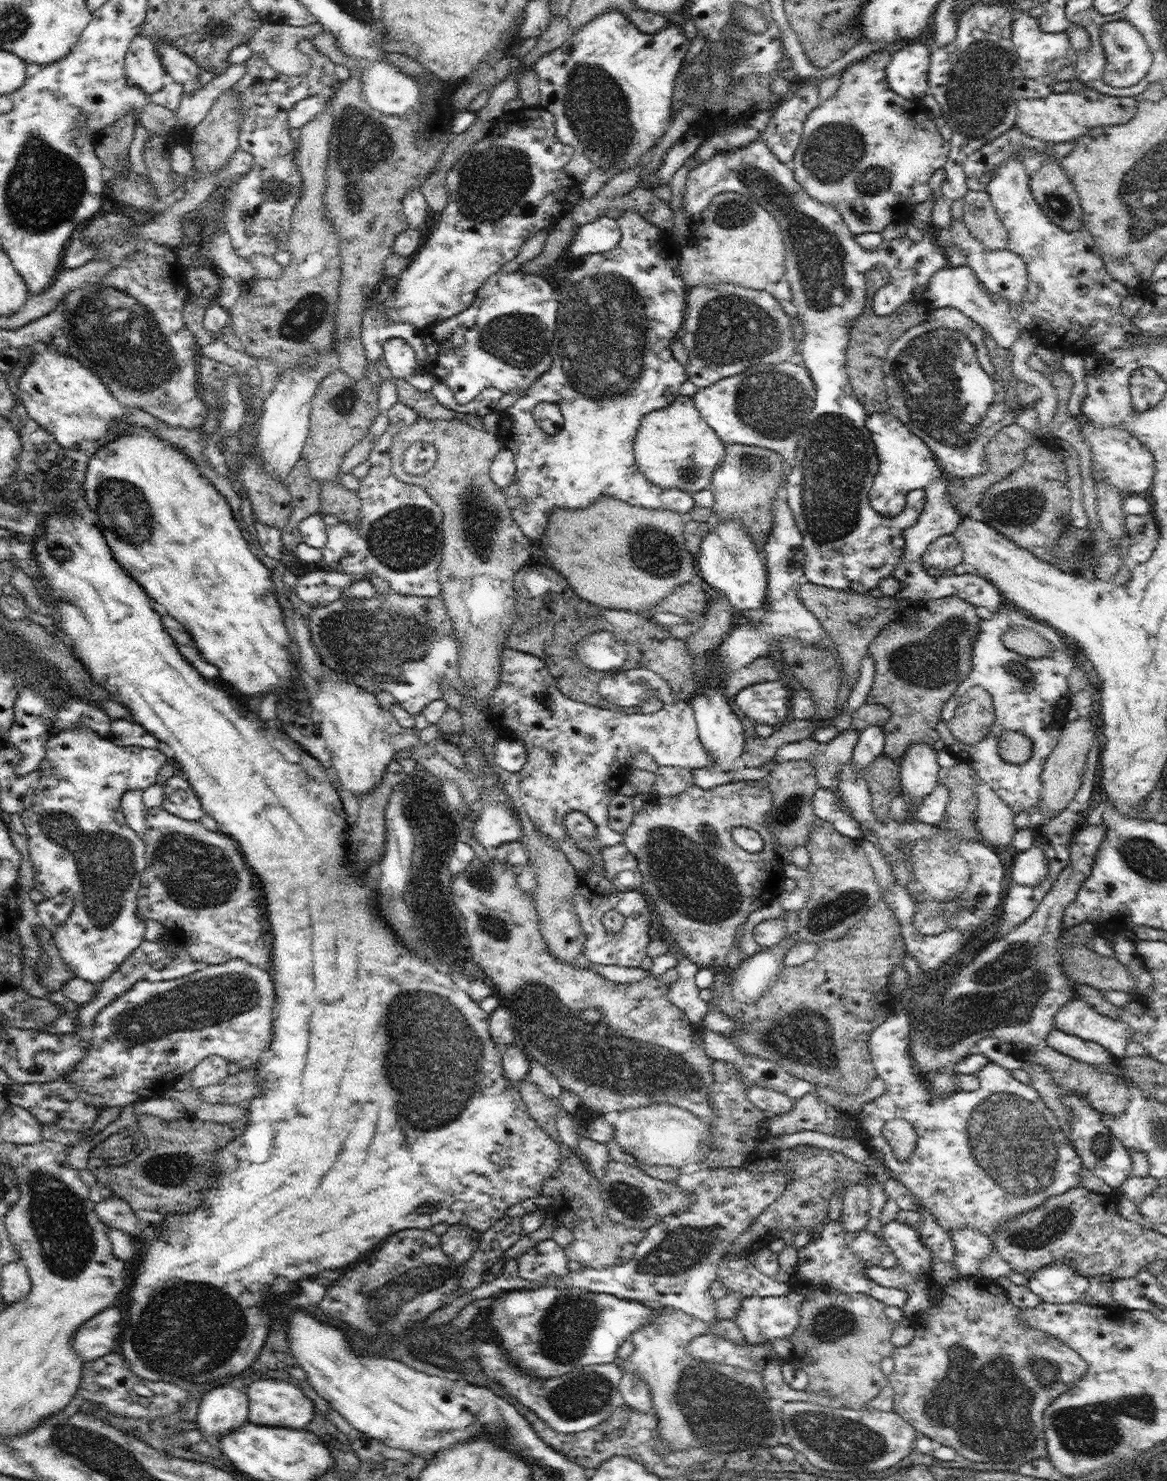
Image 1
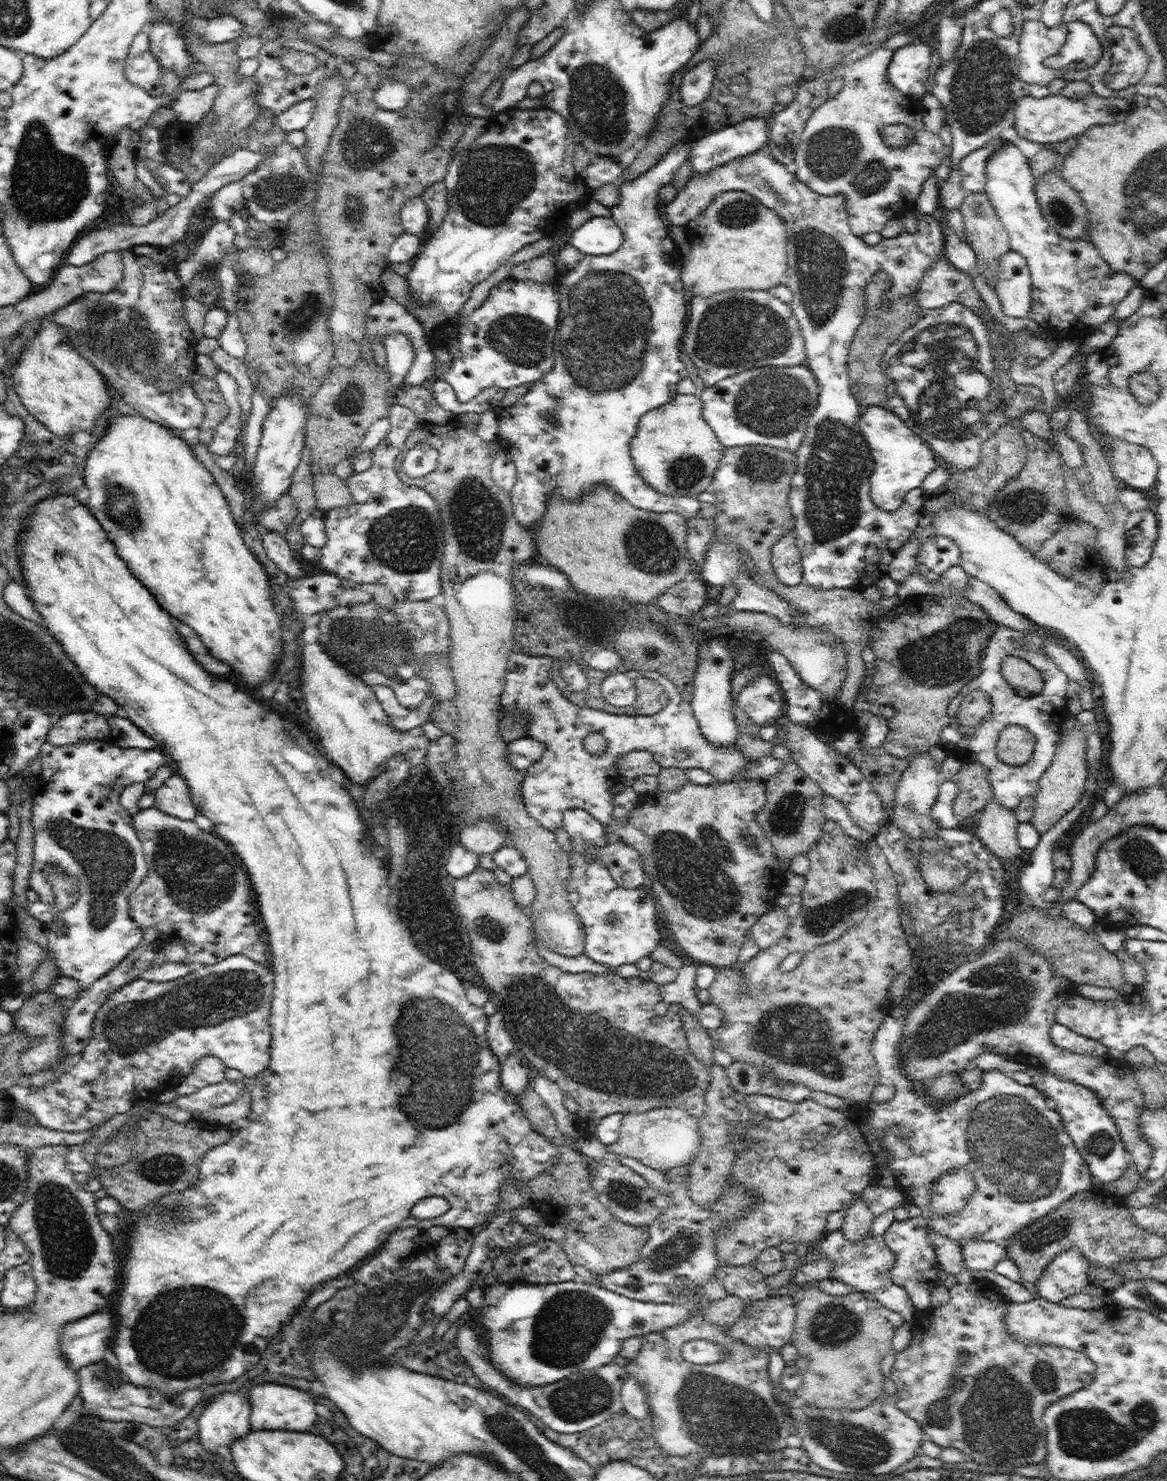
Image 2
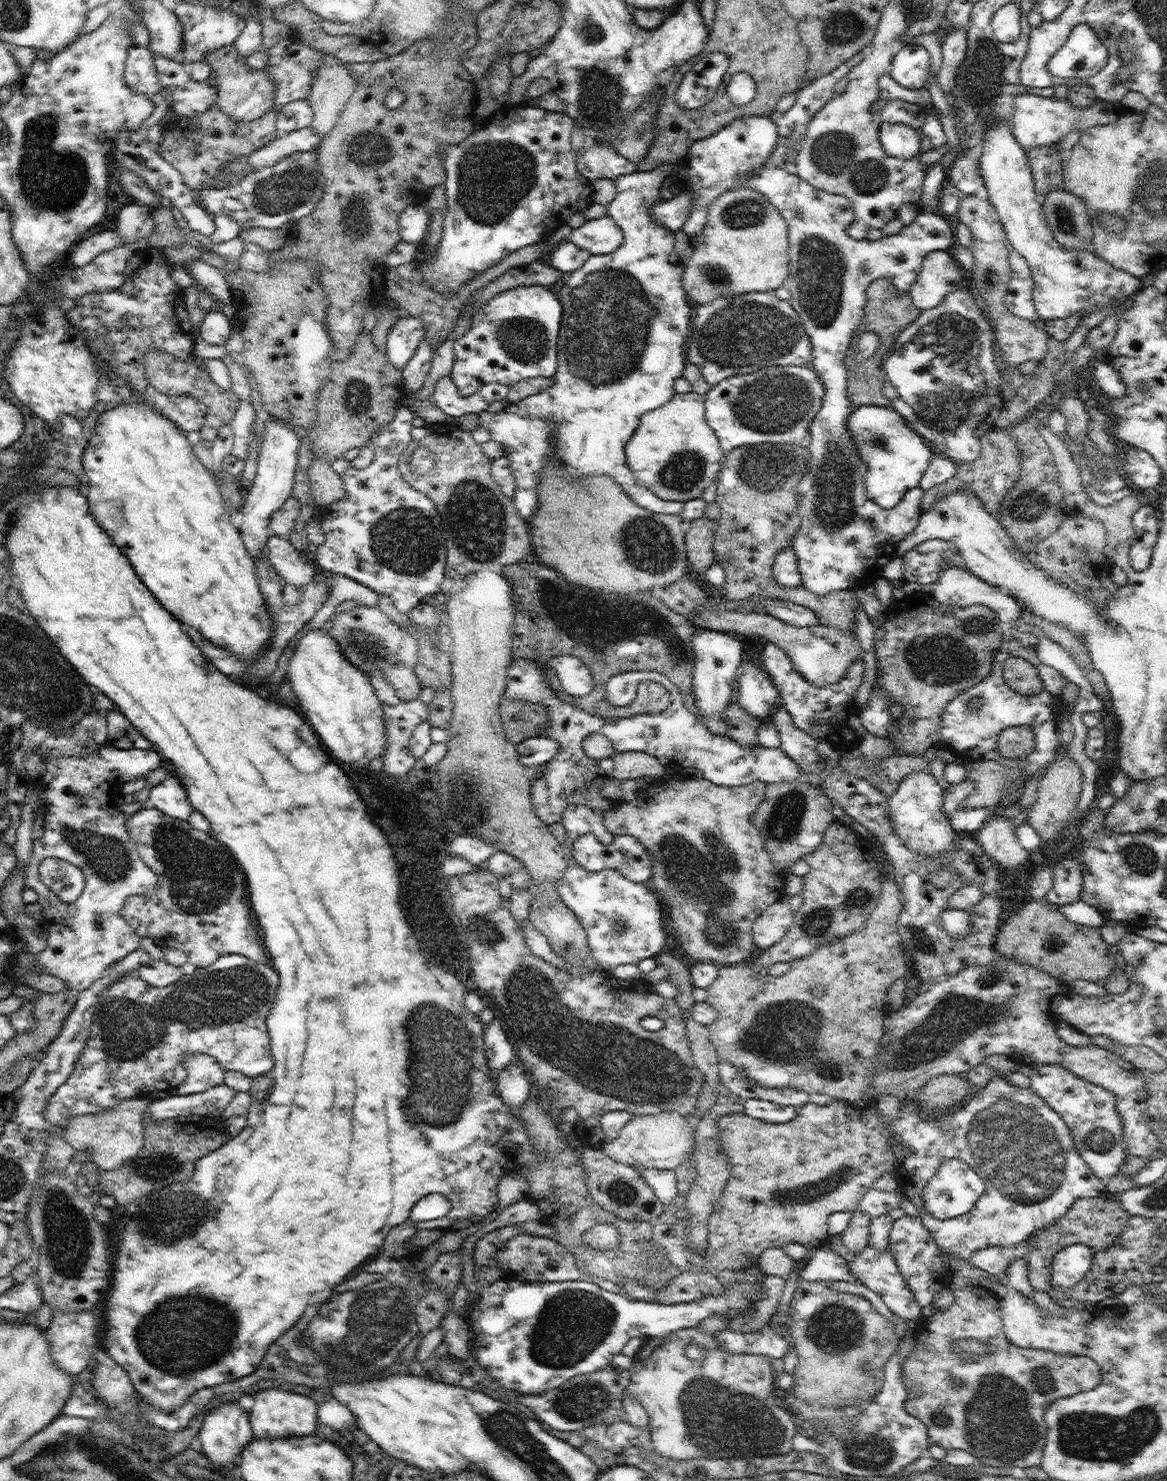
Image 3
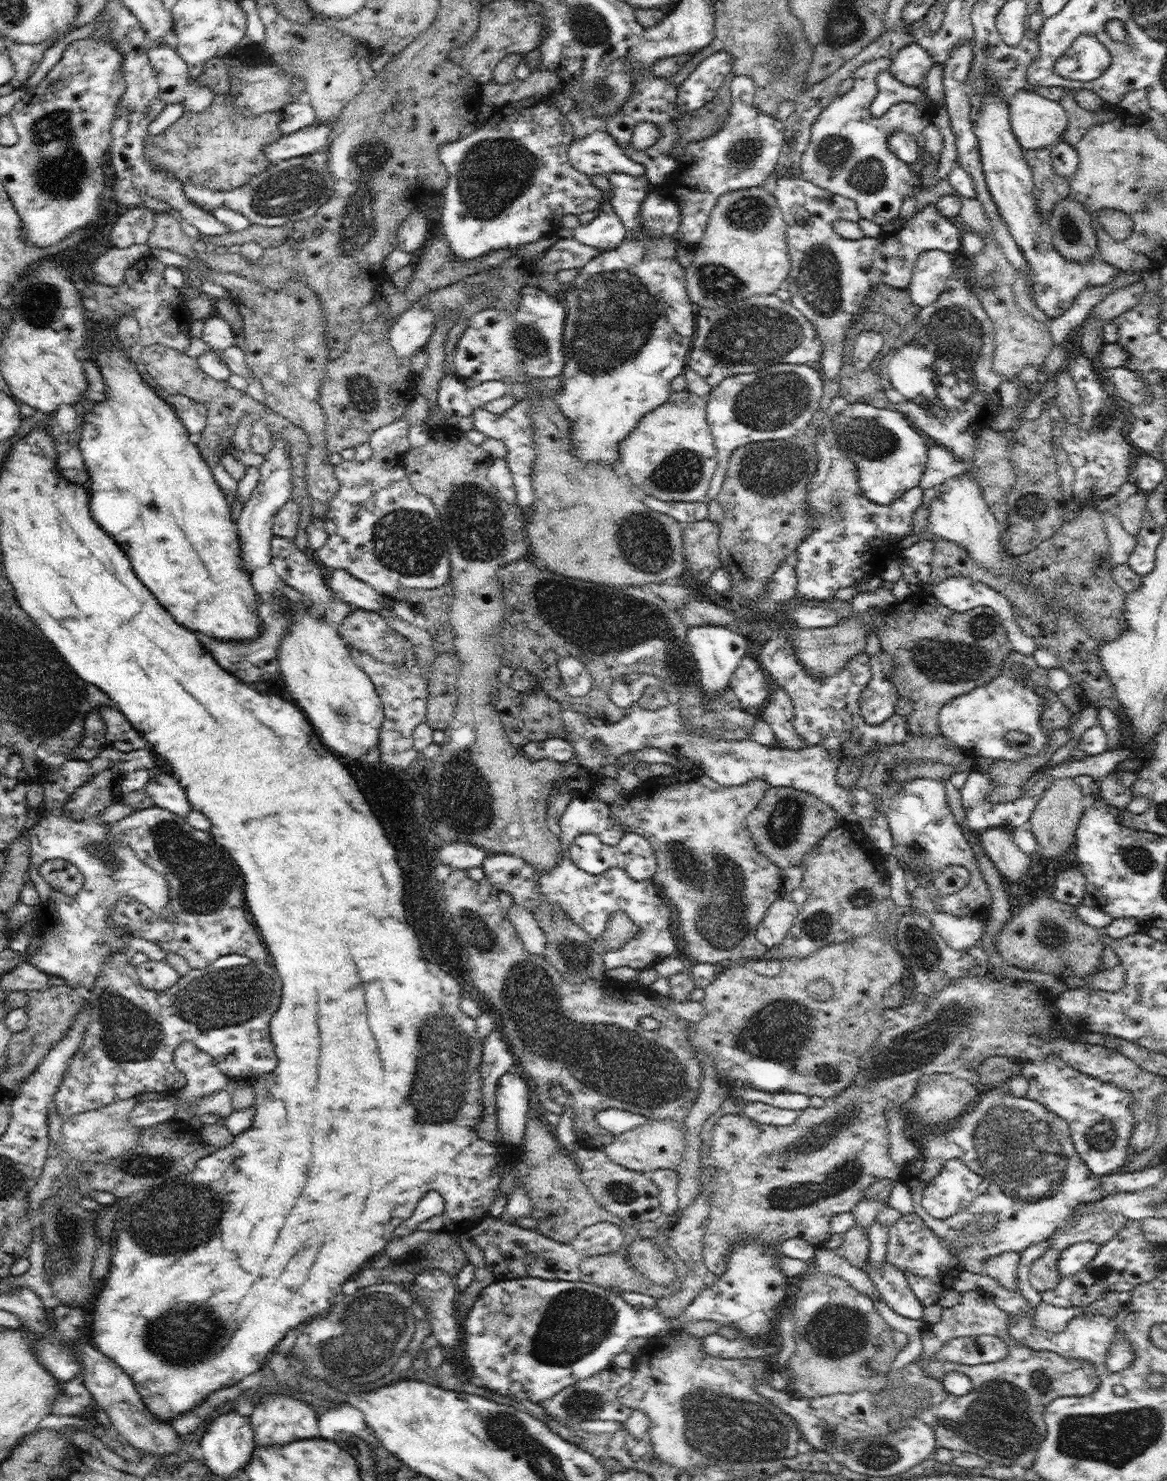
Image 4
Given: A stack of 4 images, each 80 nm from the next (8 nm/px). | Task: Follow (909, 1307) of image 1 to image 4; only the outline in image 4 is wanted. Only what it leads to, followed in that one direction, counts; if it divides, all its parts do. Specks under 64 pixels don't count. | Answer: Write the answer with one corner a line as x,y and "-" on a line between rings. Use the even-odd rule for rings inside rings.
914,1211
903,1214
895,1224
889,1226
887,1262
900,1270
909,1287
923,1306
937,1303
940,1290
950,1288
961,1272
959,1258
941,1243
941,1238

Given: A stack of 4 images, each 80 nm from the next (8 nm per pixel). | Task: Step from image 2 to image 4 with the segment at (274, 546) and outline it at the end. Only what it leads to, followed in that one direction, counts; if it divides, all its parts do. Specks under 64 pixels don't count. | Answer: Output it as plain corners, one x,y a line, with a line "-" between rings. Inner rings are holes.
274,535
271,541
271,557
274,571
288,584
291,590
294,590
297,594
301,593
311,600
311,604
320,609
321,616
326,616
326,618
330,618
330,620
340,625
351,613
353,610
352,605
333,597
333,592
326,585
326,582
324,582
324,578
322,578
320,566
315,561
312,561
312,559
306,557
306,554
295,546
294,540

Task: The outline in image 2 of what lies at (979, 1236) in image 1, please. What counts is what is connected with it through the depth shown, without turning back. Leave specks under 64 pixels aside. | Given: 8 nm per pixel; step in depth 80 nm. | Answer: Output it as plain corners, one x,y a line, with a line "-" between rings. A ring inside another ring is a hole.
971,1240
963,1244
962,1253
964,1256
964,1266
971,1271
994,1271
996,1265
1007,1256
1007,1244
1000,1244
995,1242
982,1242
978,1240

